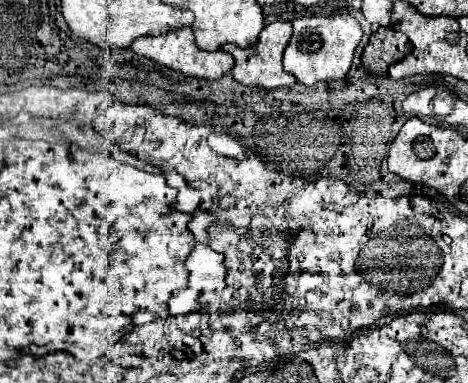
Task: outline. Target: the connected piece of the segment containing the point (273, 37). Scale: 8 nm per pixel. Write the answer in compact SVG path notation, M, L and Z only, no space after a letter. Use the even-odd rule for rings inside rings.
M274 21L274 23L266 25L266 27L260 31L258 43L252 45L252 47L238 49L236 45L224 45L222 51L230 53L230 55L234 57L234 67L232 67L230 75L232 75L238 83L258 85L258 87L264 87L264 89L278 89L278 87L294 85L296 79L282 69L282 53L284 53L284 49L286 49L288 41L290 41L290 35L292 35L292 25L290 25L288 21Z

